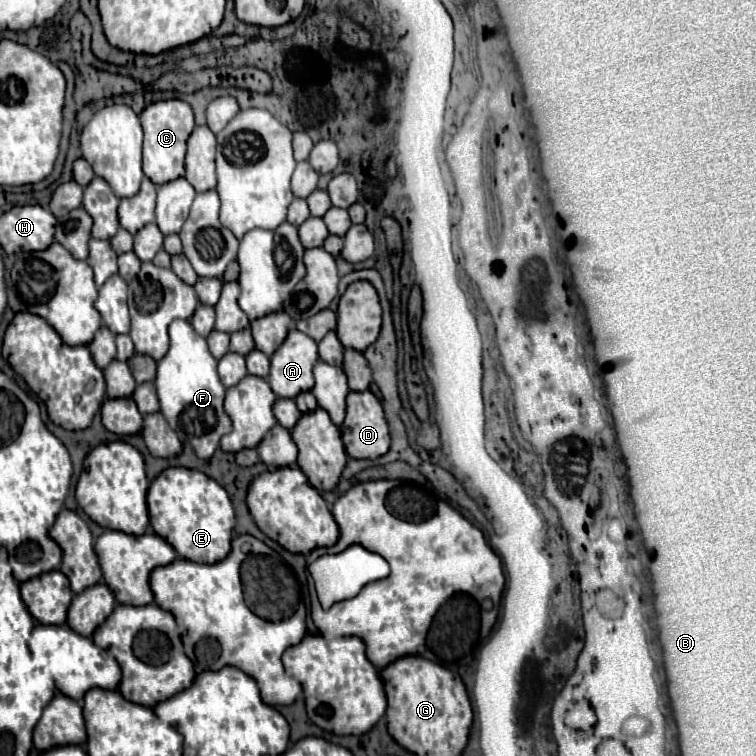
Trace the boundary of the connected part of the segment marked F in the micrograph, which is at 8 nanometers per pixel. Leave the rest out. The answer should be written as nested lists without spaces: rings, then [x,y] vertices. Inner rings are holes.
[[[173,320],[169,324],[169,338],[169,352],[159,360],[155,378],[161,412],[179,438],[195,448],[199,458],[211,458],[221,436],[231,430],[231,420],[223,410],[225,386],[217,376],[217,360],[211,356],[207,340],[187,320]]]

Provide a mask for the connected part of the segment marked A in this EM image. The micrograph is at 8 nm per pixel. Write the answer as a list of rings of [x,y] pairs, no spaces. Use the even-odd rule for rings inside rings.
[[[291,328],[285,342],[281,344],[281,348],[271,358],[271,374],[269,374],[271,390],[279,398],[297,398],[297,394],[311,390],[313,388],[313,366],[317,362],[319,362],[317,342],[313,338],[309,338],[305,332]]]

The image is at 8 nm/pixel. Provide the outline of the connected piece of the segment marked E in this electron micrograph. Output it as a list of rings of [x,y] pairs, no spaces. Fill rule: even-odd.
[[[189,468],[163,470],[149,486],[147,508],[155,534],[165,538],[181,558],[199,564],[213,564],[229,554],[235,510],[225,488],[203,472]]]

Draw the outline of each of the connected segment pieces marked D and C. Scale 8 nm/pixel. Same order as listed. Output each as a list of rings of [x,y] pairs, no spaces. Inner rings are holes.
[[[371,390],[365,392],[349,392],[347,396],[347,416],[345,422],[341,424],[341,436],[345,450],[351,458],[379,458],[387,454],[391,446],[391,434],[389,434],[389,424],[383,412],[381,402]]]
[[[165,100],[153,102],[139,114],[145,142],[143,142],[143,172],[153,184],[167,184],[175,178],[185,174],[185,152],[187,152],[187,138],[195,128],[193,110],[183,100]]]

